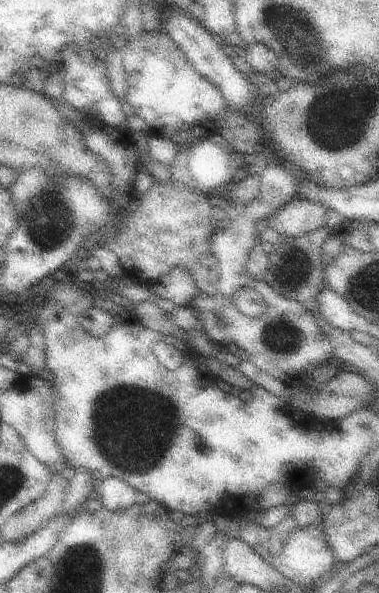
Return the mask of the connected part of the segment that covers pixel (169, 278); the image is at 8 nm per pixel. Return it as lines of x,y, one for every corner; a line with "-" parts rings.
173,268
169,274
161,276
153,284
151,292
157,298
167,300
173,306
183,306
183,308
189,308
193,298
201,296
201,290
195,286
189,270
185,270
185,268

